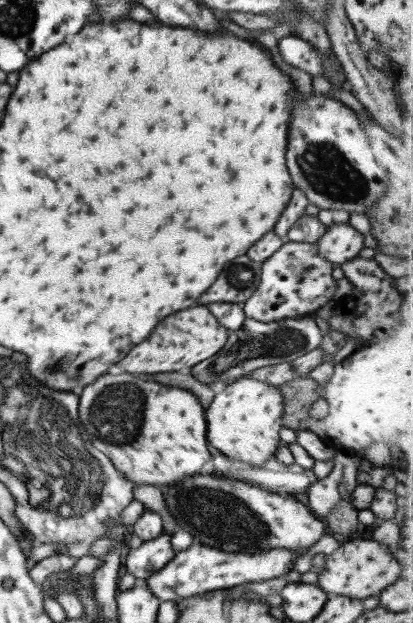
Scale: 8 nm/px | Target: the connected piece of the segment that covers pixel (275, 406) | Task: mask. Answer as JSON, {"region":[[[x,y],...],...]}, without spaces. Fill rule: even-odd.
{"region":[[[238,378],[225,383],[215,394],[204,411],[206,439],[221,454],[238,459],[247,466],[259,467],[274,456],[279,446],[282,427],[282,394],[278,387],[254,378]]]}

